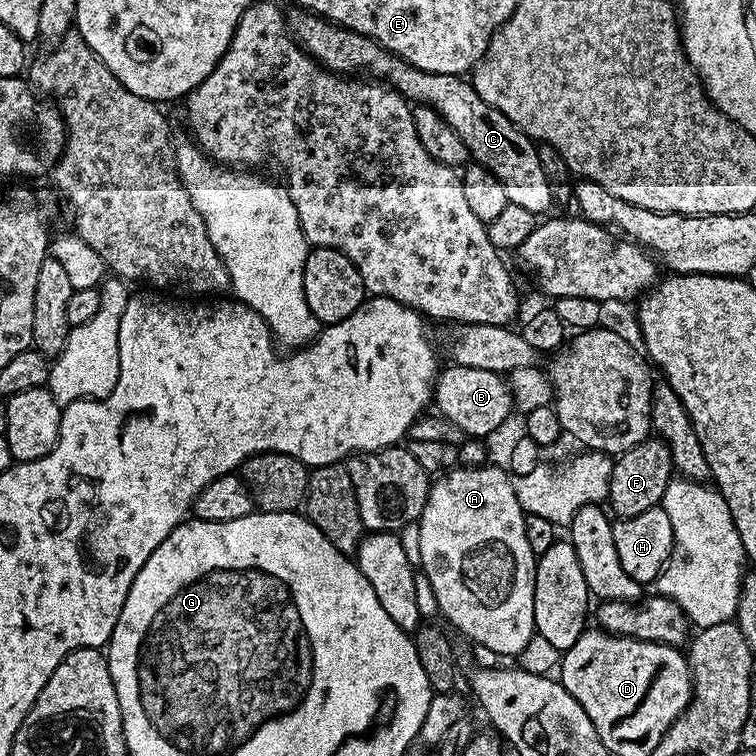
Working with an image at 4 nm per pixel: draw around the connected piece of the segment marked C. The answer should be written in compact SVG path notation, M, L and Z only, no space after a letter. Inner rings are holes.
M307 10L289 11L286 16L286 27L292 39L316 59L323 68L337 74L363 74L368 78L382 78L388 87L396 89L405 100L416 106L433 108L444 121L458 134L466 146L469 157L481 164L490 174L506 188L509 204L523 206L537 214L544 214L548 207L553 207L552 191L538 162L537 145L506 114L490 106L478 94L471 79L450 74L423 72L414 65L387 52L376 40L342 28L339 24L325 20L315 12Z

